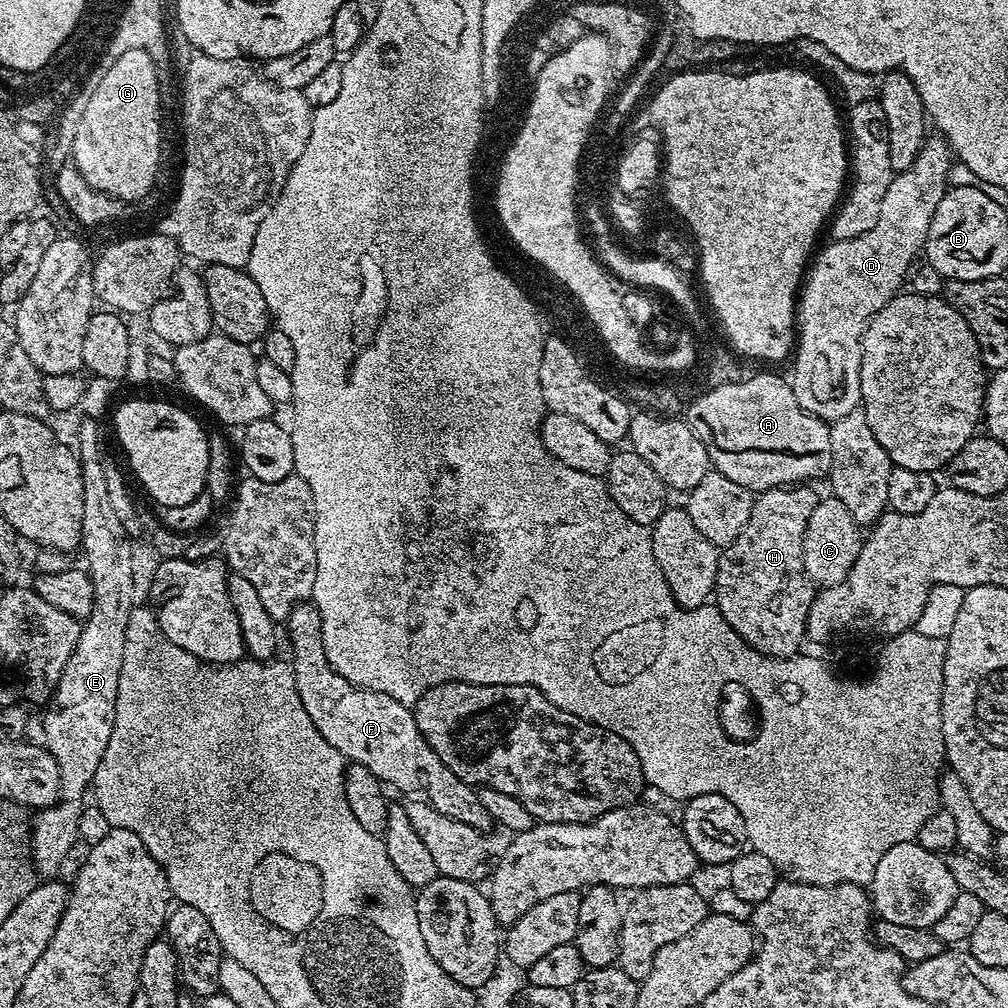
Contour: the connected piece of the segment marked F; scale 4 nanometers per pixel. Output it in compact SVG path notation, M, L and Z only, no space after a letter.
M305 602L297 606L288 615L286 627L288 627L288 640L292 643L290 663L294 682L298 686L298 698L302 698L306 714L310 714L310 722L318 726L318 734L322 734L322 738L326 738L326 742L330 742L330 746L334 746L334 750L338 750L338 754L342 754L345 761L366 766L366 770L370 770L370 774L374 774L374 778L378 778L381 785L393 784L400 792L412 792L408 794L423 798L434 810L438 810L438 814L446 814L446 818L454 818L454 822L466 822L466 826L474 826L481 830L487 829L486 826L493 823L490 814L478 802L476 788L462 782L462 778L458 778L454 770L445 766L442 758L438 758L438 754L430 750L426 738L422 738L418 730L416 717L409 705L390 698L390 694L378 694L374 690L354 686L346 682L342 674L333 670L326 658L320 615L315 604Z

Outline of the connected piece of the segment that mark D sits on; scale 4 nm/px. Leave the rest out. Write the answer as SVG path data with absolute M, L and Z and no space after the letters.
M925 139L910 170L893 175L874 227L858 238L832 240L824 249L821 247L803 281L798 296L796 365L790 383L794 398L819 420L831 422L846 418L846 414L861 407L864 331L868 322L904 288L904 275L921 255L934 210L938 210L938 202L942 202L950 187L948 172L954 163L954 153L947 140L935 139Z

